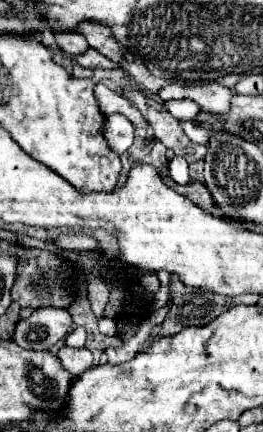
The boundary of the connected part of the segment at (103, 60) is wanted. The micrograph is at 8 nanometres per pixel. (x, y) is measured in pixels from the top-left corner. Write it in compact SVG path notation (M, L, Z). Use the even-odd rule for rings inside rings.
M94 48L88 50L88 52L84 52L82 56L70 56L70 54L64 54L64 56L70 58L70 60L76 60L78 64L82 64L82 66L86 66L86 68L108 68L108 70L116 70L116 68L120 68L120 64L108 60L106 56L102 56L102 54L96 52Z

